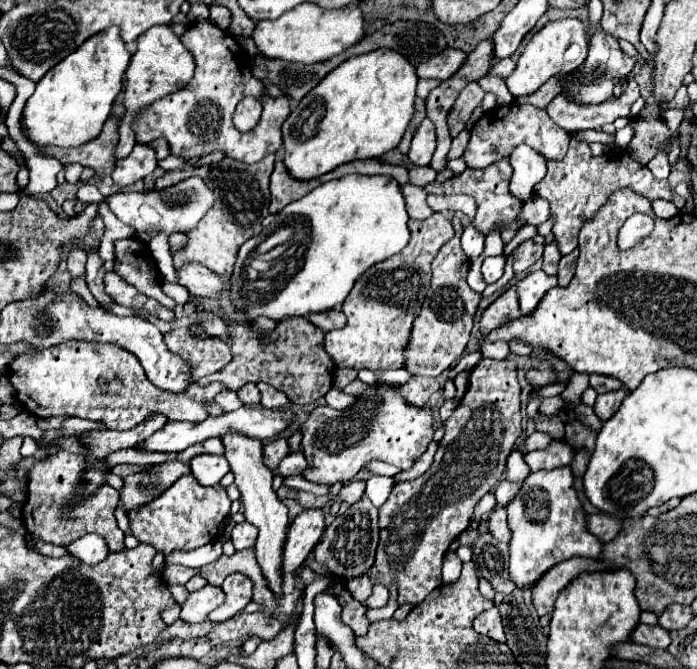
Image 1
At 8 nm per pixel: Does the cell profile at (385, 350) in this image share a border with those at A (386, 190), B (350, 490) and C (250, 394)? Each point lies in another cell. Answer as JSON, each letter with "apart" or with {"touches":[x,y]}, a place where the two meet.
{"A":{"touches":[361,275]},"B":"apart","C":"apart"}

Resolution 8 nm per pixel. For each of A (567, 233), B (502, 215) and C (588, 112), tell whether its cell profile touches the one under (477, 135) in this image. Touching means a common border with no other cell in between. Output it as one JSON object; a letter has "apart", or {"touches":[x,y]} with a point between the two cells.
{"A":{"touches":[564,154]},"B":{"touches":[487,165]},"C":{"touches":[556,123]}}

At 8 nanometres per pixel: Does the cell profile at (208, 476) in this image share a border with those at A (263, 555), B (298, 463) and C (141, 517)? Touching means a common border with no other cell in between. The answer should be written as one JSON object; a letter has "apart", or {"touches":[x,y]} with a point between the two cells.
{"A":{"touches":[227,462]},"B":"apart","C":{"touches":[201,483]}}

